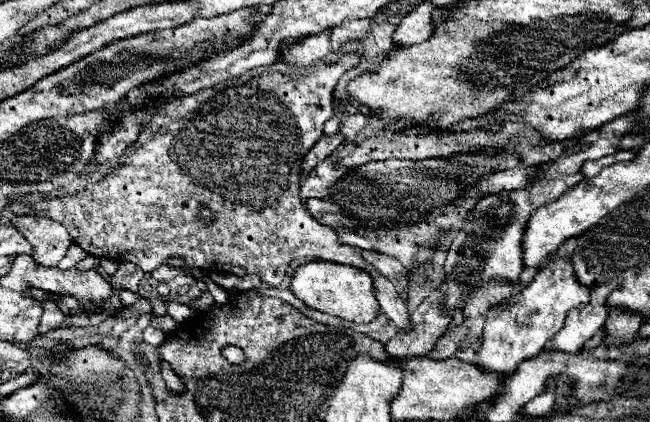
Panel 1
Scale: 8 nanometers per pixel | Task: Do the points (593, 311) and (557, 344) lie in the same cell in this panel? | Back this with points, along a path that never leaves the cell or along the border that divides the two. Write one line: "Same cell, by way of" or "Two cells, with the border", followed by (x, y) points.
Same cell, by way of (595, 310), (602, 315), (582, 328)

